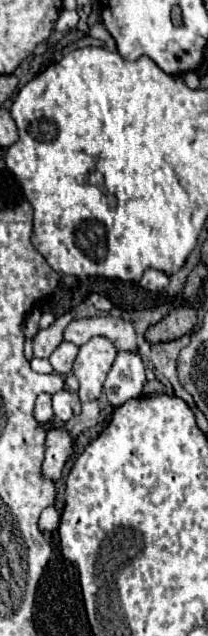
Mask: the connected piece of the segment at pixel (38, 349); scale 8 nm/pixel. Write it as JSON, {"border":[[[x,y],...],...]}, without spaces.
{"border":[[[63,313],[61,317],[55,319],[55,323],[47,329],[41,329],[35,335],[35,345],[33,345],[33,353],[35,357],[49,357],[53,353],[53,349],[63,341],[63,329],[73,321],[73,313]]]}

